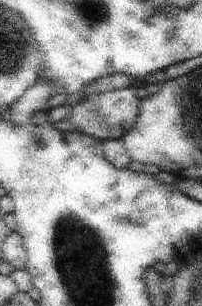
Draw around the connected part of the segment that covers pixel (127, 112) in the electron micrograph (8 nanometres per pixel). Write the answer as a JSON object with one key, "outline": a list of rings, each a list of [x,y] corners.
{"outline":[[[134,86],[104,93],[91,93],[75,105],[70,122],[80,133],[95,137],[101,142],[107,139],[121,140],[121,137],[131,131],[139,119],[142,100],[143,91],[139,91]]]}

